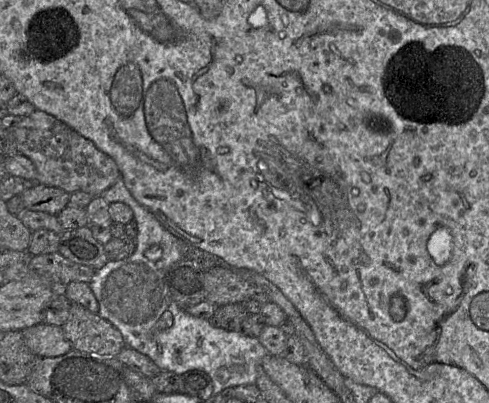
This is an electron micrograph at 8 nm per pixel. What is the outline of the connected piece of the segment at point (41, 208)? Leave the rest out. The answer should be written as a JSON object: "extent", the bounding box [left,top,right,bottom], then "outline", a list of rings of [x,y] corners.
{"extent":[22,184,70,216],"outline":[[[35,184],[23,192],[22,199],[27,210],[57,216],[68,206],[70,194],[57,187]]]}

